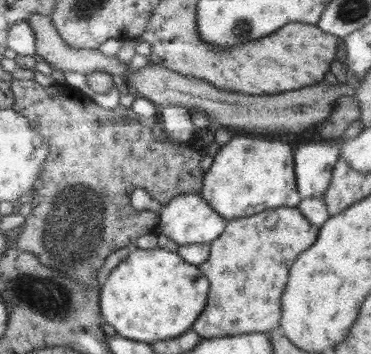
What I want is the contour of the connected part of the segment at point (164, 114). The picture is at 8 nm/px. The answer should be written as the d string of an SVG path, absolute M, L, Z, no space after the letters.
M180 105L158 108L158 121L163 126L164 136L181 145L193 139L196 131L199 131L191 121L189 109Z

